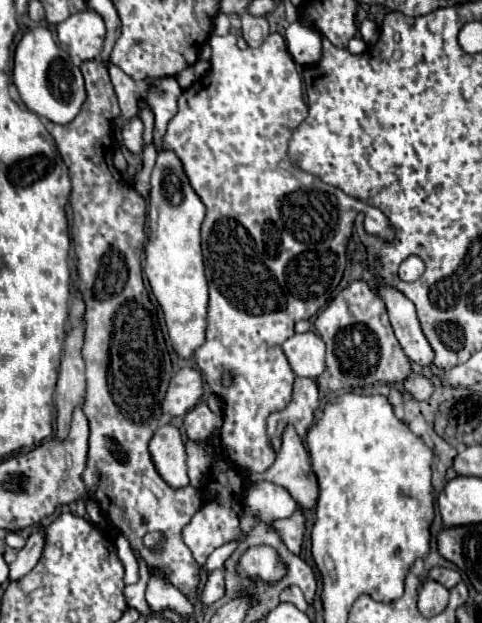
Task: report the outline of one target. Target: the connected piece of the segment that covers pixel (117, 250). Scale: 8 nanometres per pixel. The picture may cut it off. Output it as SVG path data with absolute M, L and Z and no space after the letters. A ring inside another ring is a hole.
M98 59L82 63L82 75L86 81L86 101L78 117L68 125L56 125L48 119L42 119L48 133L54 137L58 153L70 169L72 179L72 225L70 235L74 241L76 257L78 257L78 291L86 305L84 311L84 347L82 359L86 363L86 395L84 395L84 415L90 421L90 449L86 471L82 473L82 481L86 485L86 499L94 499L102 511L102 515L118 527L118 531L128 539L134 553L148 565L148 569L160 571L188 597L198 595L200 583L200 565L194 561L190 549L182 541L182 527L190 523L194 513L202 507L204 497L200 489L190 485L172 489L156 471L154 461L148 453L148 443L154 431L162 421L162 401L172 377L172 363L168 349L164 345L164 337L160 331L160 323L156 317L156 307L150 303L148 291L142 281L140 255L144 251L144 223L146 223L146 201L144 197L124 181L120 171L112 165L114 153L114 137L112 137L112 121L120 115L118 99L114 87L110 83L106 65ZM148 531L162 531L166 541L162 551L152 553L142 545L142 537Z

